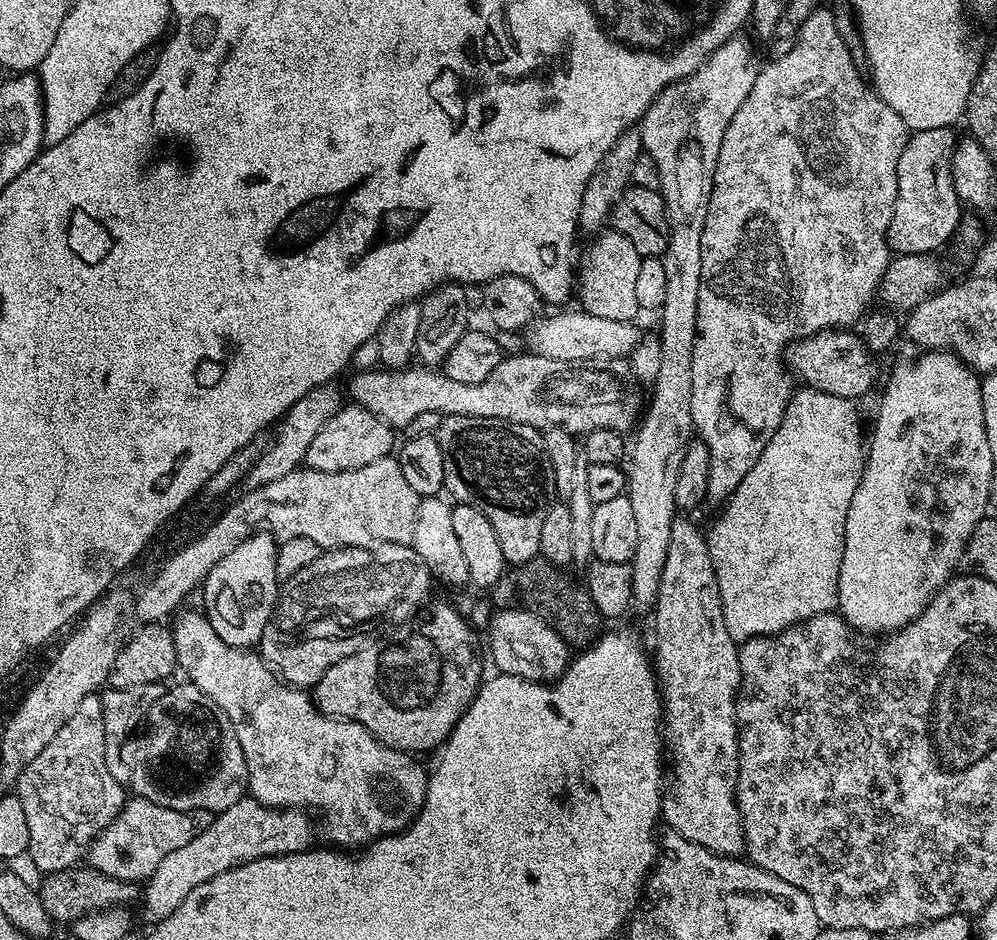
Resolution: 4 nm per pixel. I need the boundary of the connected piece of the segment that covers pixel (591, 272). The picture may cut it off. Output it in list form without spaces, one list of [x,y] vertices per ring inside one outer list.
[[[610,230],[601,233],[586,254],[582,264],[582,276],[578,278],[578,288],[582,290],[583,309],[594,314],[595,317],[609,318],[615,321],[633,321],[640,312],[635,291],[639,267],[643,260],[630,240],[620,232]]]

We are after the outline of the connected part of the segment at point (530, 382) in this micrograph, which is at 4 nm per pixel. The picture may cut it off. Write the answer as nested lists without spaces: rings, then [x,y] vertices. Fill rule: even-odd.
[[[508,354],[500,361],[494,374],[482,382],[454,382],[454,378],[446,378],[443,371],[428,366],[379,371],[358,373],[348,384],[348,392],[352,395],[350,400],[370,410],[379,420],[386,421],[396,430],[407,429],[415,416],[426,414],[429,410],[434,410],[441,418],[494,418],[544,430],[548,404],[552,404],[552,408],[556,408],[556,404],[564,404],[564,420],[572,424],[572,429],[579,428],[582,434],[595,428],[624,434],[642,416],[639,394],[624,384],[616,384],[616,372],[626,377],[630,372],[629,365],[623,359],[611,361],[610,366],[593,366],[588,362],[571,364],[548,360],[545,356]],[[536,404],[540,404],[544,412],[536,412]]]

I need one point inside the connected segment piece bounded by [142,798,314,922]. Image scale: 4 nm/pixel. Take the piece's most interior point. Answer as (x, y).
(248, 832)

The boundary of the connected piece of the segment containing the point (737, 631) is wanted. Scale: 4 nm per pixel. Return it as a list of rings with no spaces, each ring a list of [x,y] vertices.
[[[807,386],[793,391],[792,400],[788,404],[787,410],[784,411],[782,422],[778,426],[778,430],[774,434],[774,438],[770,438],[770,442],[766,442],[766,450],[762,450],[762,454],[758,458],[758,462],[754,462],[754,466],[750,470],[750,474],[746,474],[746,478],[742,478],[742,482],[728,497],[726,503],[719,509],[720,517],[712,524],[712,532],[707,533],[708,538],[708,553],[714,562],[714,574],[718,574],[718,594],[722,594],[722,618],[726,618],[726,630],[730,630],[730,634],[738,642],[750,640],[754,636],[775,636],[778,632],[784,632],[788,628],[793,628],[795,624],[801,624],[803,620],[814,618],[823,612],[831,612],[837,607],[836,595],[838,594],[838,570],[842,566],[842,550],[844,549],[844,531],[846,530],[846,514],[850,510],[850,498],[854,498],[854,490],[858,490],[860,479],[864,473],[864,462],[866,459],[866,436],[860,433],[860,416],[856,413],[857,405],[853,401],[846,398],[838,398],[834,394],[826,394],[819,392],[817,388],[809,388]]]

